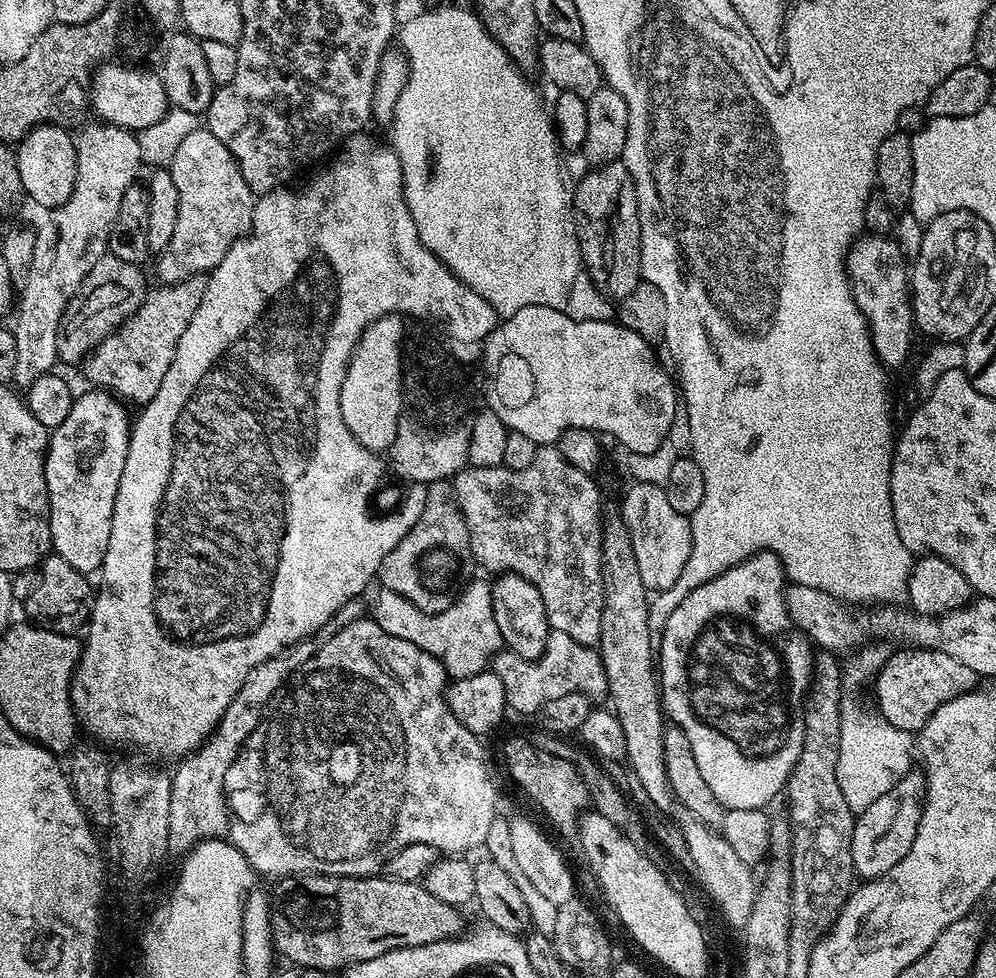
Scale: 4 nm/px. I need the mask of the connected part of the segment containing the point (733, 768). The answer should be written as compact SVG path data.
M754 555L748 557L747 566L737 566L719 573L713 580L698 586L694 591L688 593L686 602L670 618L664 627L664 634L660 637L658 645L658 683L662 693L662 707L675 727L682 731L690 738L690 746L694 749L694 759L698 761L698 770L702 770L702 778L706 778L706 783L714 790L714 798L722 802L725 810L754 810L767 809L768 800L772 800L776 795L785 791L788 779L790 778L798 758L802 754L804 741L802 733L804 731L804 710L805 697L802 695L795 698L795 704L792 704L792 692L784 688L784 680L792 676L802 664L804 671L811 673L814 668L814 652L811 648L799 648L792 641L792 632L794 625L791 617L788 616L787 606L784 604L783 591L777 590L776 580L768 576L764 568L756 568L760 564L761 557Z

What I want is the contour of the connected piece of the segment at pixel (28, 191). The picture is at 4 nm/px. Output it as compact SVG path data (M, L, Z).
M40 124L31 132L26 134L15 149L16 161L18 162L18 174L22 174L22 186L24 195L29 201L41 204L44 210L51 210L62 206L66 198L74 190L74 178L76 177L76 141L73 133L66 128L60 128L56 124Z

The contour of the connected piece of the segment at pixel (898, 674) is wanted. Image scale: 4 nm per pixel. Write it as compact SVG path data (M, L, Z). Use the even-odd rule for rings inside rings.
M905 647L902 652L896 652L887 657L880 671L874 677L876 684L876 704L875 711L879 712L880 717L890 726L896 726L898 730L906 730L913 734L919 733L921 728L926 726L926 722L938 710L938 706L946 706L954 698L972 691L977 687L978 677L970 666L962 666L958 658L950 658L950 654L939 653L938 650Z

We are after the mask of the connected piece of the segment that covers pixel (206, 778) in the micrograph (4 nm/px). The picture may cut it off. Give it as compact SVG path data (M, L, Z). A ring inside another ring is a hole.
M255 672L246 678L238 694L234 694L230 706L226 706L226 714L222 714L218 726L208 735L201 748L175 765L176 772L171 773L169 853L187 854L203 840L227 837L230 813L224 793L226 774L230 766L234 766L250 734L254 734L254 730L264 721L264 714L276 697L278 680L272 674L262 673Z

